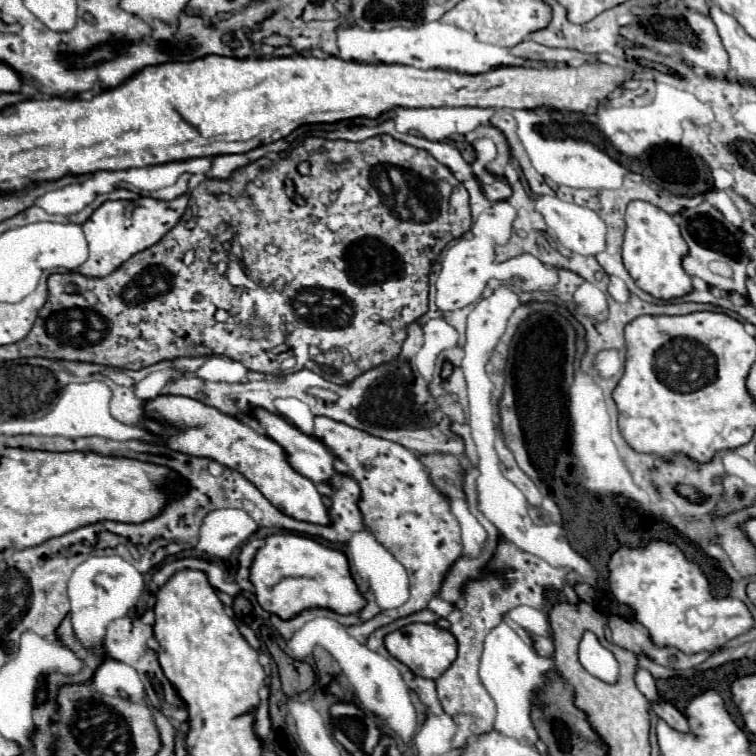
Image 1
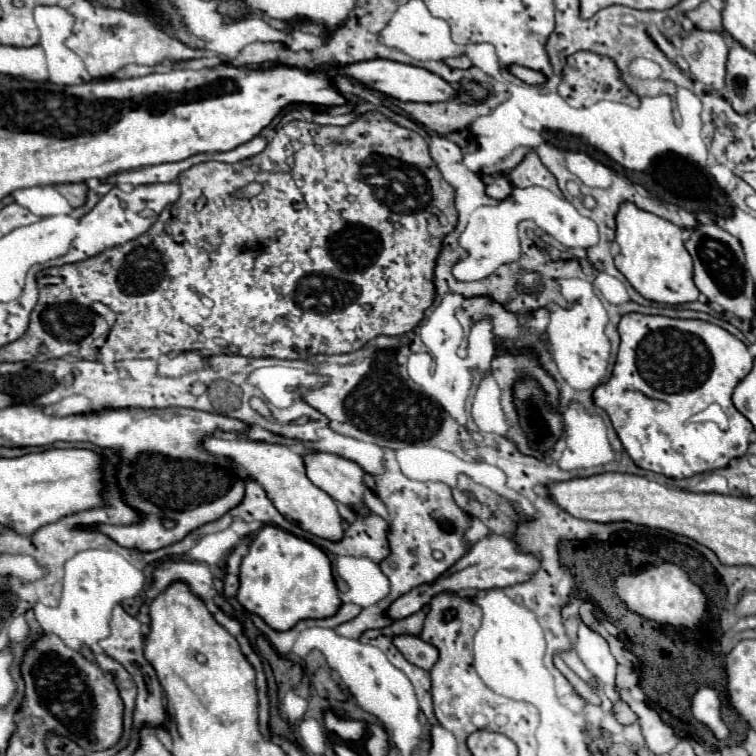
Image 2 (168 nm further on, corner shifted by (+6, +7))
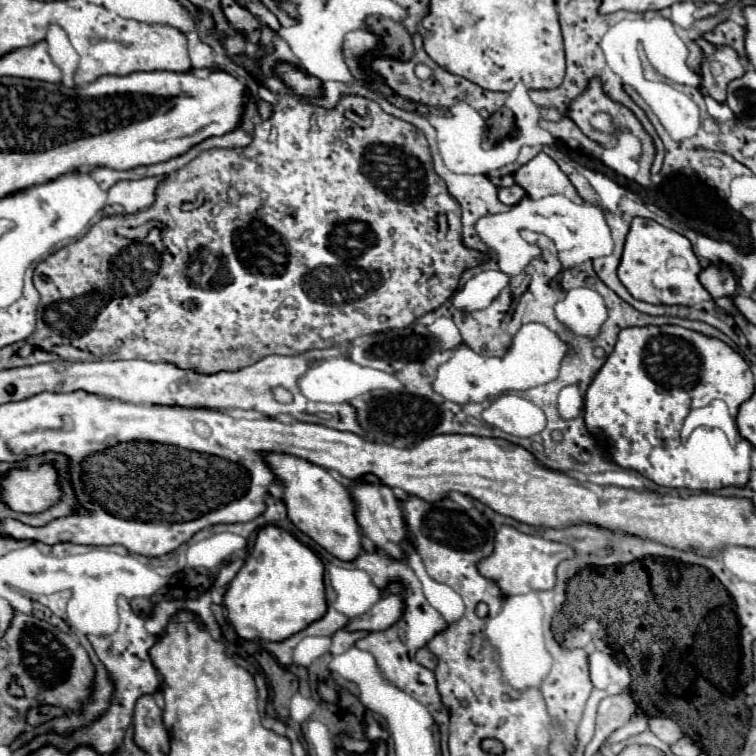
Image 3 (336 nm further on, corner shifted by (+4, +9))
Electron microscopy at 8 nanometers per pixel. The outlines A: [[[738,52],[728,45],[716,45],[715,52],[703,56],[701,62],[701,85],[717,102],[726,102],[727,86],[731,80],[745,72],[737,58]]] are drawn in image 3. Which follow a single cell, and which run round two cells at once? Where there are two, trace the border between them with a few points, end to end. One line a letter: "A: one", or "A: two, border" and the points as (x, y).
A: one

